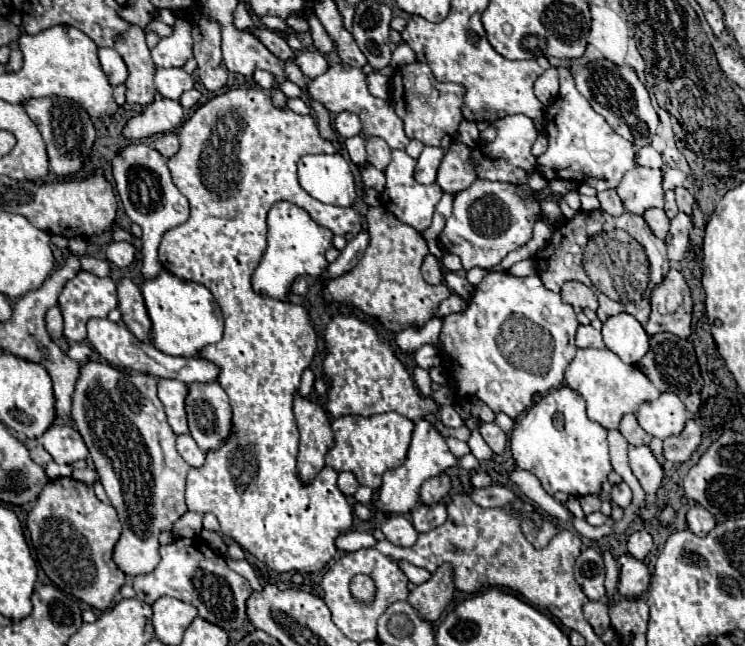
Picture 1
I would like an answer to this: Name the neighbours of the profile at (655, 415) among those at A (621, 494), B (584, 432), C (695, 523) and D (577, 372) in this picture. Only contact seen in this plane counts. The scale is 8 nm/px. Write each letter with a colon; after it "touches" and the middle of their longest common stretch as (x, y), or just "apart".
A: apart
B: apart
C: apart
D: touches (647, 401)

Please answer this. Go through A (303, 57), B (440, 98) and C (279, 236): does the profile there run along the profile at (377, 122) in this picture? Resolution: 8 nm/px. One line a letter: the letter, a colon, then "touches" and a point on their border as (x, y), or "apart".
A: touches (321, 74)
B: touches (399, 118)
C: apart

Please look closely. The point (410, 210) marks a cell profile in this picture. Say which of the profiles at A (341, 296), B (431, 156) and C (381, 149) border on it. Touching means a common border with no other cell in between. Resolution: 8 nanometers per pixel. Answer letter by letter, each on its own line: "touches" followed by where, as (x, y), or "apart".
A: touches (401, 220)
B: touches (417, 180)
C: touches (390, 159)

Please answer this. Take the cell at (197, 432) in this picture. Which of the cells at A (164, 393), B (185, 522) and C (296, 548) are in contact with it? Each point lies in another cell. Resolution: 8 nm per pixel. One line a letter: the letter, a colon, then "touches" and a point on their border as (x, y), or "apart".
A: touches (185, 409)
B: apart
C: touches (230, 417)

